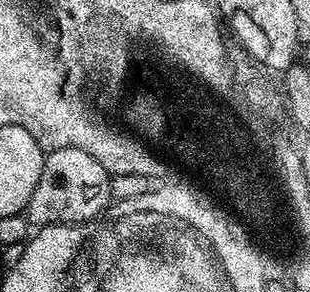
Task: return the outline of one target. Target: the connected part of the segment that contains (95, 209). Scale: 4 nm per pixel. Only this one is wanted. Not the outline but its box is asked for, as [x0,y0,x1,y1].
[26,149,112,229]

